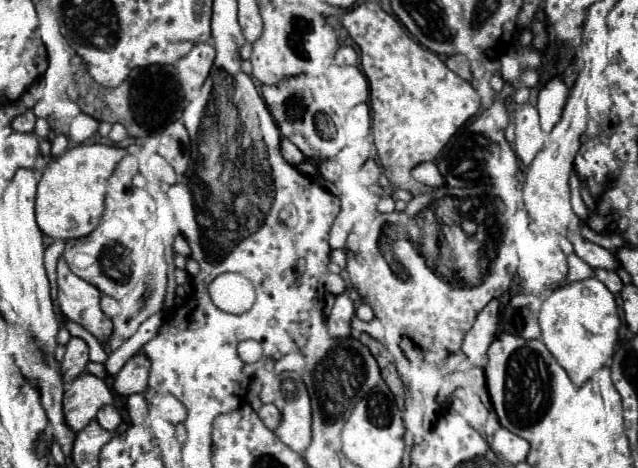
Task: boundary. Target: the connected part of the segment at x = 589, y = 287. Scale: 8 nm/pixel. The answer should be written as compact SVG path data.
M598 278L568 282L554 288L540 308L542 342L568 372L574 384L584 384L612 358L621 323L614 294Z

